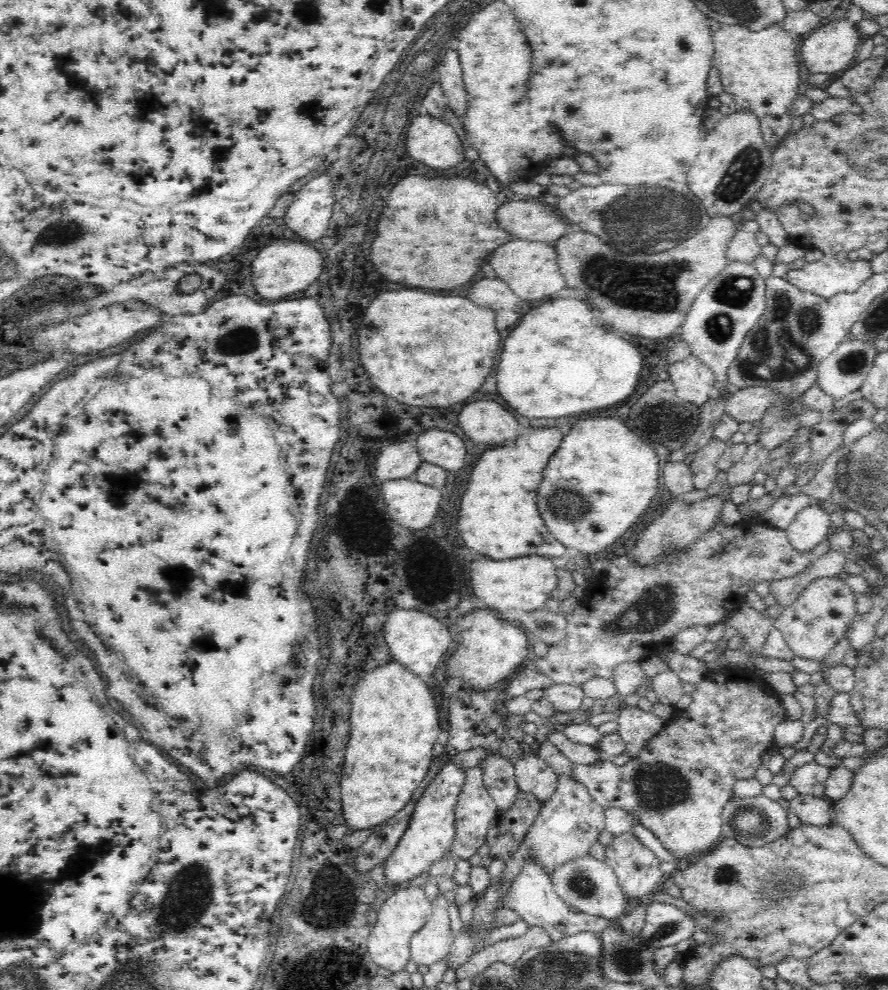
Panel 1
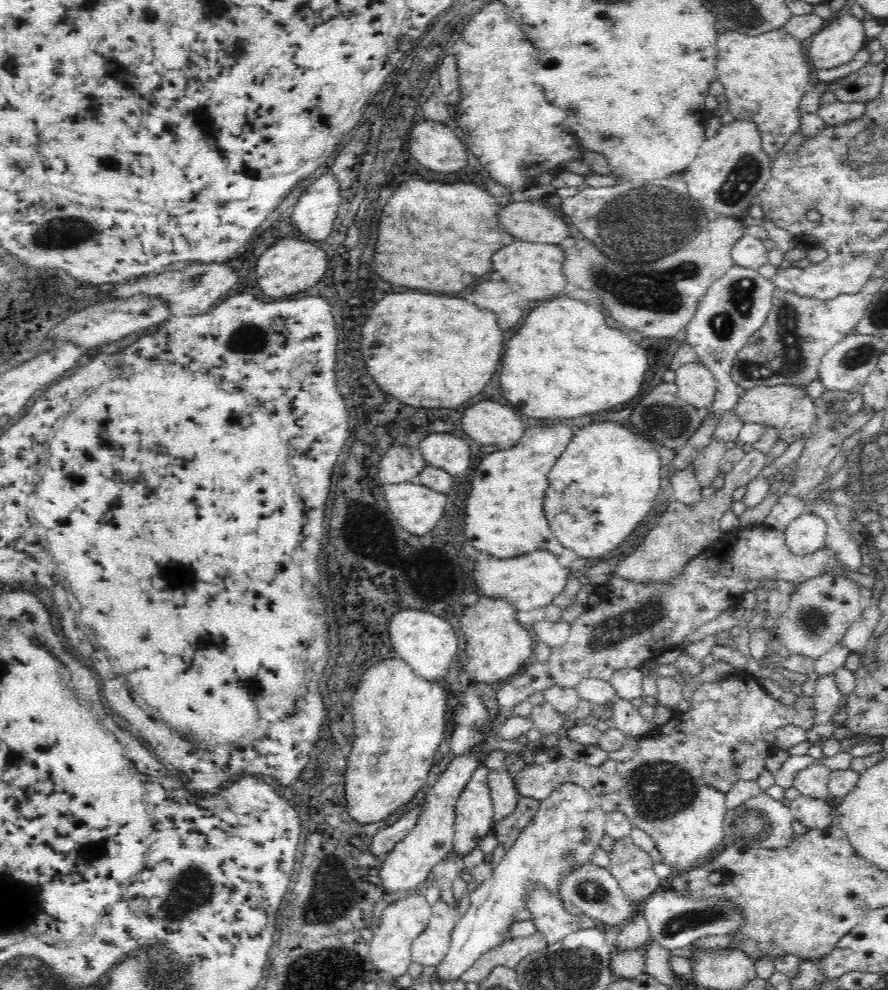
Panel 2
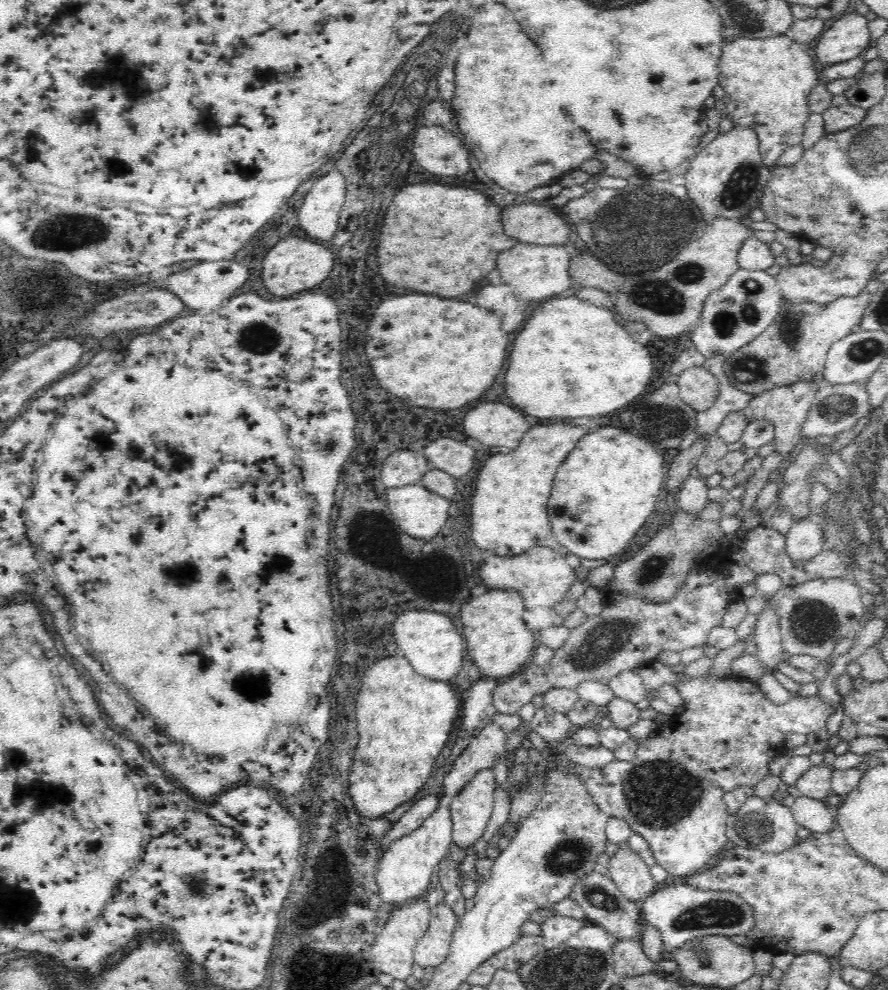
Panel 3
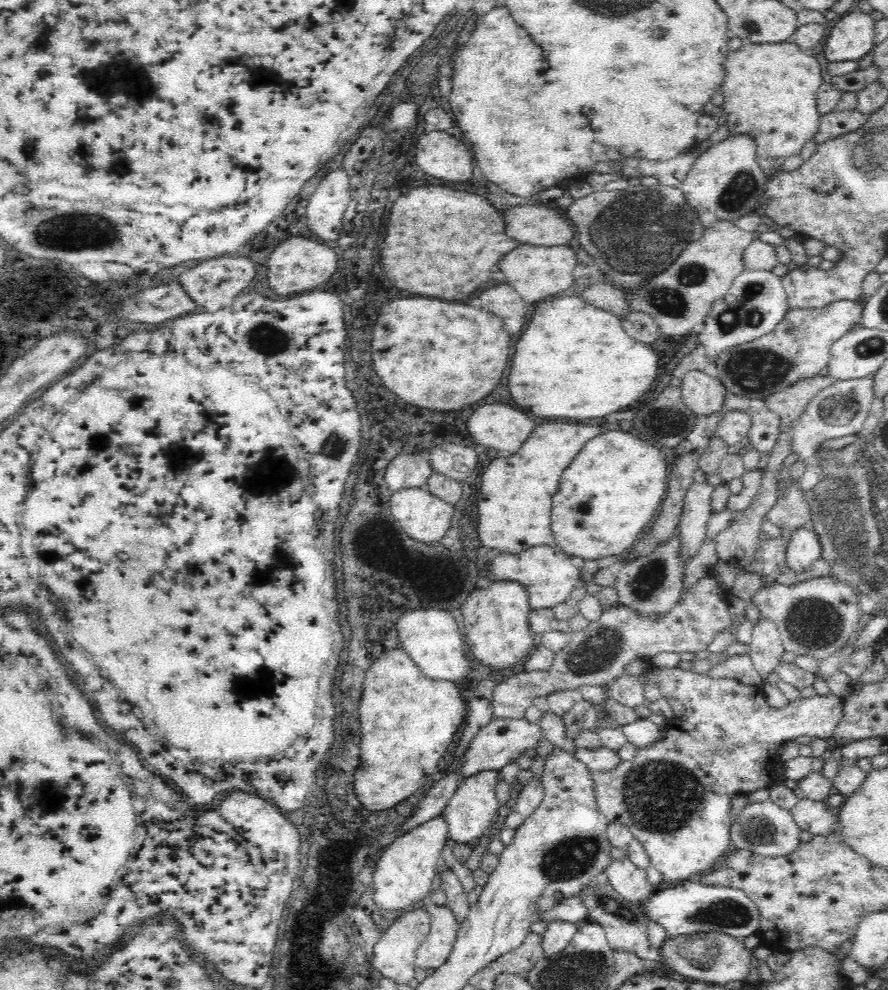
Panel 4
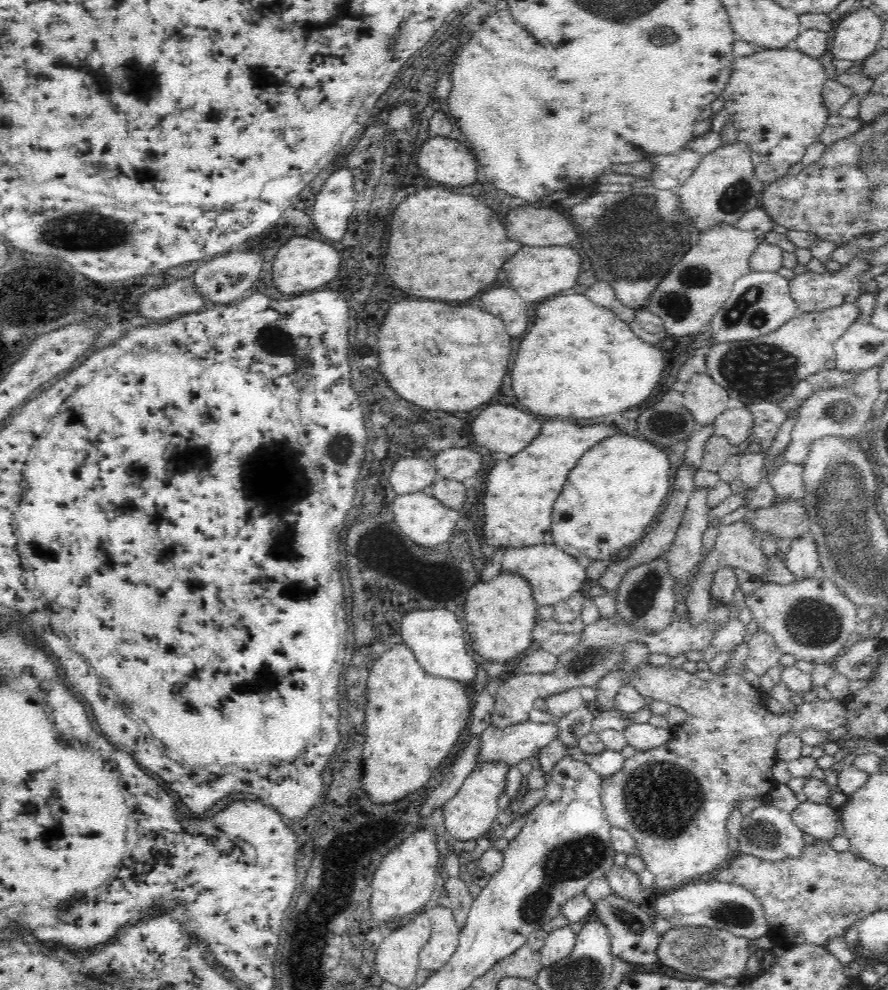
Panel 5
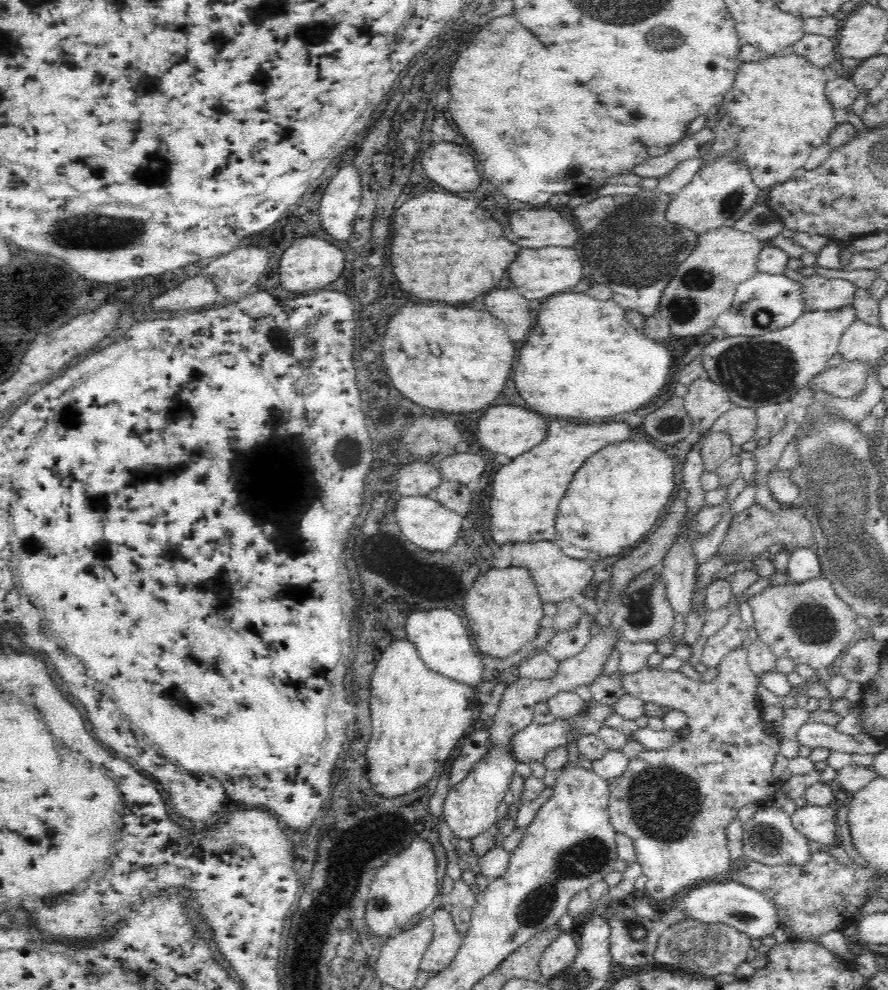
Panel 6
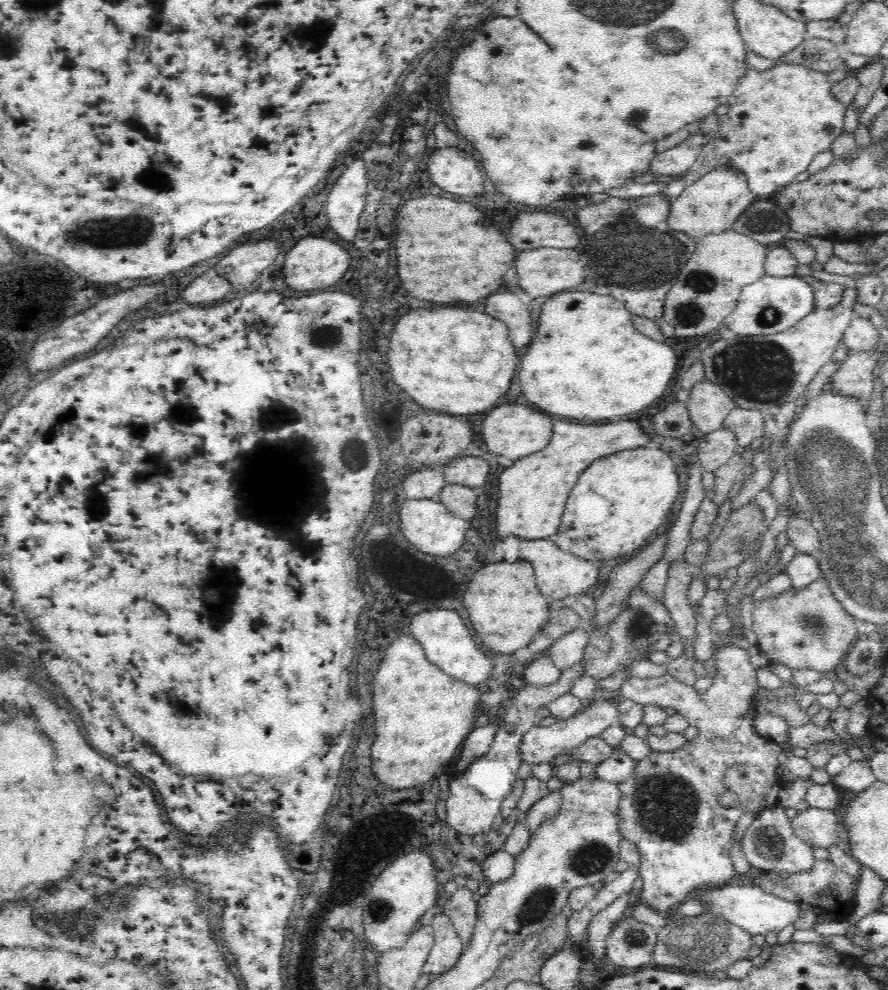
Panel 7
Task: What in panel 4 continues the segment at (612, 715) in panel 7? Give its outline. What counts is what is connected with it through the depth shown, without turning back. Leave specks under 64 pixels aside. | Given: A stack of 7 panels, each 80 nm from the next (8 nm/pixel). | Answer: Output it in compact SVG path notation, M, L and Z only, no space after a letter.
M498 719L493 720L480 730L480 733L471 741L467 754L460 762L461 780L466 780L482 770L501 771L509 762L517 762L528 750L536 748L541 740L545 739L543 729L537 724L522 719Z

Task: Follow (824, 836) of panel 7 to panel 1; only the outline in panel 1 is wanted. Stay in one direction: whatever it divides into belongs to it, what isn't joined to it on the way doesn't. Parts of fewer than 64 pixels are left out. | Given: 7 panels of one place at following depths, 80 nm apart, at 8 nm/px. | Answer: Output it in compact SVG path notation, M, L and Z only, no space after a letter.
M798 794L789 800L791 810L801 820L802 825L826 827L832 825L832 802L827 798Z

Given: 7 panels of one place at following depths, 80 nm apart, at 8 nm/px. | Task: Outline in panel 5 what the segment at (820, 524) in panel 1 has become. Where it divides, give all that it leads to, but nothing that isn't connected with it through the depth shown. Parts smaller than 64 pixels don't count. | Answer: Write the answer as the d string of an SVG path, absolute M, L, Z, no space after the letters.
M812 536L796 538L791 543L791 548L786 555L785 563L788 570L795 574L795 578L812 578L819 575L819 552Z

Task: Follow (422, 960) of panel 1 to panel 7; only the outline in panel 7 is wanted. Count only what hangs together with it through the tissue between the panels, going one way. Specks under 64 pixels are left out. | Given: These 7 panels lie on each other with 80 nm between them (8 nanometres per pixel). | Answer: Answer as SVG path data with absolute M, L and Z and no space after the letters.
M446 913L436 914L431 925L435 932L434 946L422 966L422 972L444 974L458 962L460 954L464 951L463 942Z

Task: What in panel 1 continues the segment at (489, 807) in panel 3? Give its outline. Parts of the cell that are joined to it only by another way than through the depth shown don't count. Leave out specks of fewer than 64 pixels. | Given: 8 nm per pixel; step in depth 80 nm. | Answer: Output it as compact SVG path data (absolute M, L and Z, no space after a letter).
M480 766L466 770L466 779L455 808L456 836L449 851L457 859L466 860L478 852L478 848L487 842L489 827L498 814L497 804L484 785L483 775Z

